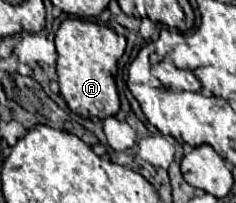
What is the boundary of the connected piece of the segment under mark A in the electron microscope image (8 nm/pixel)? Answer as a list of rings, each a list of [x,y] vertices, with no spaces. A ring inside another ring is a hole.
[[[69,16],[56,32],[58,50],[58,84],[68,108],[82,118],[108,118],[120,110],[120,98],[115,82],[118,60],[124,54],[126,39],[108,26],[100,26],[75,16]]]

